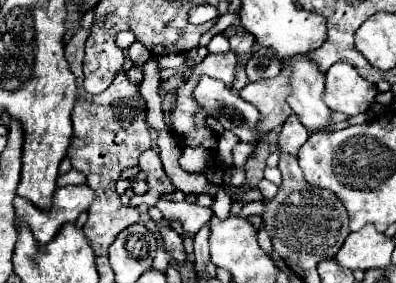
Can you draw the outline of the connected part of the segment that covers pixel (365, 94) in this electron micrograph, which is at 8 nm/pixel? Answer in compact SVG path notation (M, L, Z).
M338 62L326 72L324 102L332 112L356 116L374 104L376 86L366 82L354 66Z

